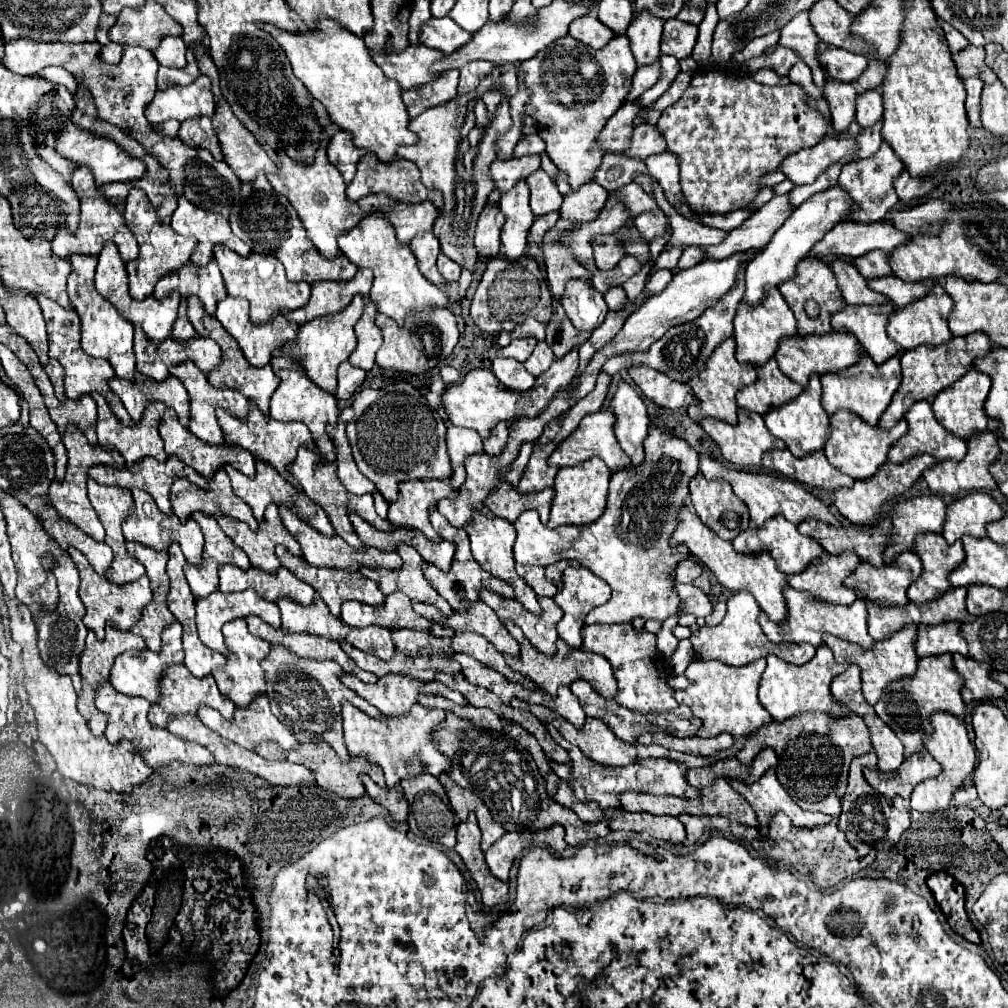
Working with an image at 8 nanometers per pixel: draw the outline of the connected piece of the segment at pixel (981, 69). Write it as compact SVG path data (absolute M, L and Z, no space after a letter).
M968 44L962 52L952 56L956 68L958 68L958 78L970 78L976 76L980 78L984 84L992 84L996 82L996 74L984 64L984 48L982 46L972 46Z

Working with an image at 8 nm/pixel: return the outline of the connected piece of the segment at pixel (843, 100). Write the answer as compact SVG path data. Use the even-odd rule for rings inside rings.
M826 76L826 84L824 84L824 98L830 106L830 114L832 114L832 124L836 132L842 132L850 126L850 122L854 120L856 114L856 88L852 84L842 84L834 78Z

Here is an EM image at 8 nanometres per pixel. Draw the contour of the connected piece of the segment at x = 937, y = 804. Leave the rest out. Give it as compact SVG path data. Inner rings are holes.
M940 710L940 712L930 714L930 722L934 726L934 732L924 744L926 744L928 752L936 758L936 762L942 766L942 772L936 778L922 780L914 788L910 804L912 804L912 810L916 810L916 812L936 812L936 810L948 808L954 790L964 786L964 780L974 772L974 766L976 766L976 750L968 738L966 724L958 716Z

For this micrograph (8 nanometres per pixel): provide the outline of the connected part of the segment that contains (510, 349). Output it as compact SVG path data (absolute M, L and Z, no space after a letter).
M520 338L520 340L512 340L506 348L502 348L502 356L504 358L514 358L518 362L524 362L526 358L530 358L532 350L536 346L536 338Z

